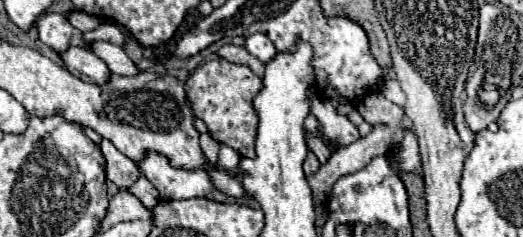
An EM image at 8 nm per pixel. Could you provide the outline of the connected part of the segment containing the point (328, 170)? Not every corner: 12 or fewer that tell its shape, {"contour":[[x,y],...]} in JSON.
{"contour":[[382,93],[358,103],[366,137],[340,147],[308,177],[314,205],[340,177],[400,143],[404,109]]}

